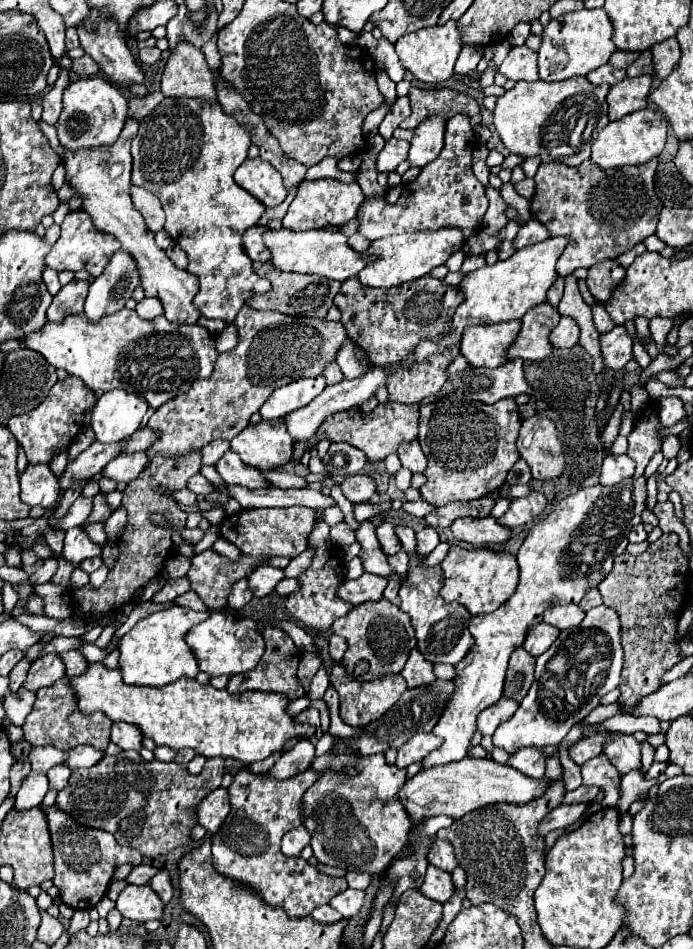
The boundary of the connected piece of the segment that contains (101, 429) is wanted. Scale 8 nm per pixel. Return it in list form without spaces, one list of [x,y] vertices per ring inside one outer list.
[[[113,390],[113,392],[105,392],[99,396],[93,412],[91,412],[91,428],[95,432],[95,438],[99,442],[119,442],[123,438],[127,438],[129,434],[133,434],[135,430],[139,430],[141,418],[147,412],[147,402],[137,396],[137,394],[129,394],[125,390]]]

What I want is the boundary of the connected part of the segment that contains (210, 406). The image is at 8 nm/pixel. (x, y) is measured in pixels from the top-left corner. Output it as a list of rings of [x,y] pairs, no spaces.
[[[243,306],[239,310],[233,324],[237,328],[239,342],[233,350],[219,354],[213,366],[213,374],[209,378],[201,378],[201,382],[195,382],[187,394],[165,402],[165,406],[159,406],[157,412],[149,418],[147,426],[159,432],[159,440],[147,450],[149,458],[153,458],[155,454],[183,456],[191,450],[201,450],[215,438],[233,440],[249,424],[251,414],[263,406],[263,402],[273,394],[273,390],[305,376],[319,376],[325,364],[337,358],[339,348],[347,340],[347,332],[341,322],[329,322],[319,318],[291,318],[281,312],[261,312],[249,306]]]

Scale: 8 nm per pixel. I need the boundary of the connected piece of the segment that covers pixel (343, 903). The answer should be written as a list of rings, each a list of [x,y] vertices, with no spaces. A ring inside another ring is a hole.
[[[347,888],[345,892],[337,894],[329,904],[331,904],[335,910],[339,910],[339,912],[343,914],[343,918],[351,918],[351,916],[355,916],[355,914],[361,910],[363,898],[365,898],[365,892]]]

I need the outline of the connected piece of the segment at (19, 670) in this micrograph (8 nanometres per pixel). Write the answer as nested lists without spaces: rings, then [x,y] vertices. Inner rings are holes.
[[[23,658],[23,660],[21,660],[21,662],[11,670],[9,680],[11,680],[11,690],[13,690],[13,692],[17,692],[17,690],[21,688],[21,684],[25,682],[25,676],[27,676],[29,666],[31,666],[31,662],[29,662],[27,658]]]

